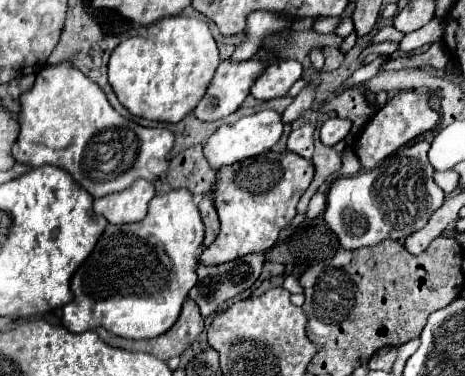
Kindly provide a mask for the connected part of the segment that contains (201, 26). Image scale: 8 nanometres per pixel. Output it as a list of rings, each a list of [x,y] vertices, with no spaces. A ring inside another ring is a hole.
[[[163,17],[157,23],[147,27],[145,35],[135,35],[125,41],[111,53],[109,59],[109,83],[119,97],[121,105],[137,115],[151,121],[165,121],[165,123],[177,123],[187,113],[195,109],[199,99],[203,97],[203,91],[207,89],[215,69],[219,65],[219,51],[217,43],[207,27],[205,21],[197,17]]]

